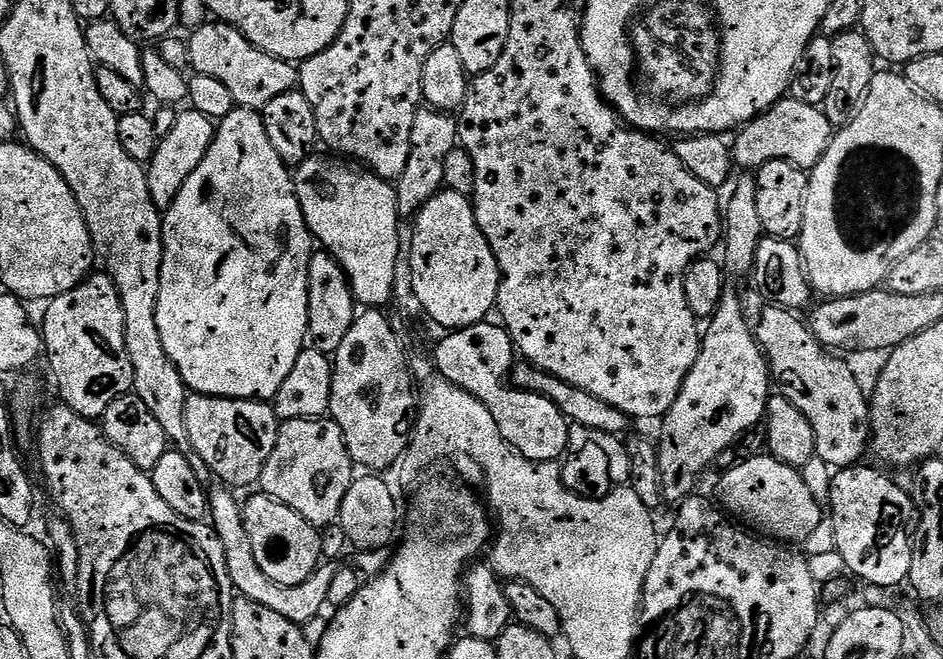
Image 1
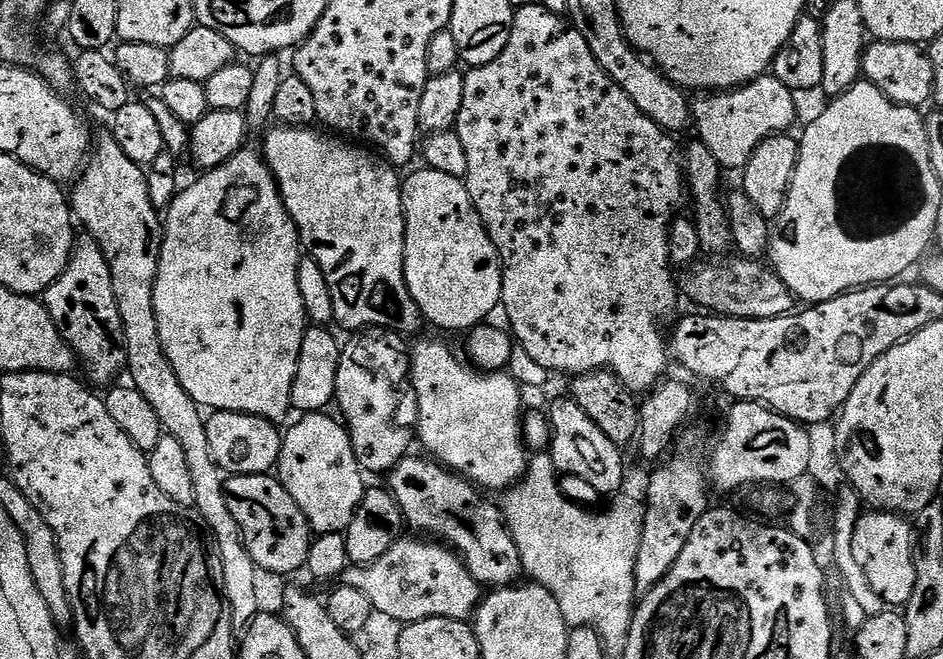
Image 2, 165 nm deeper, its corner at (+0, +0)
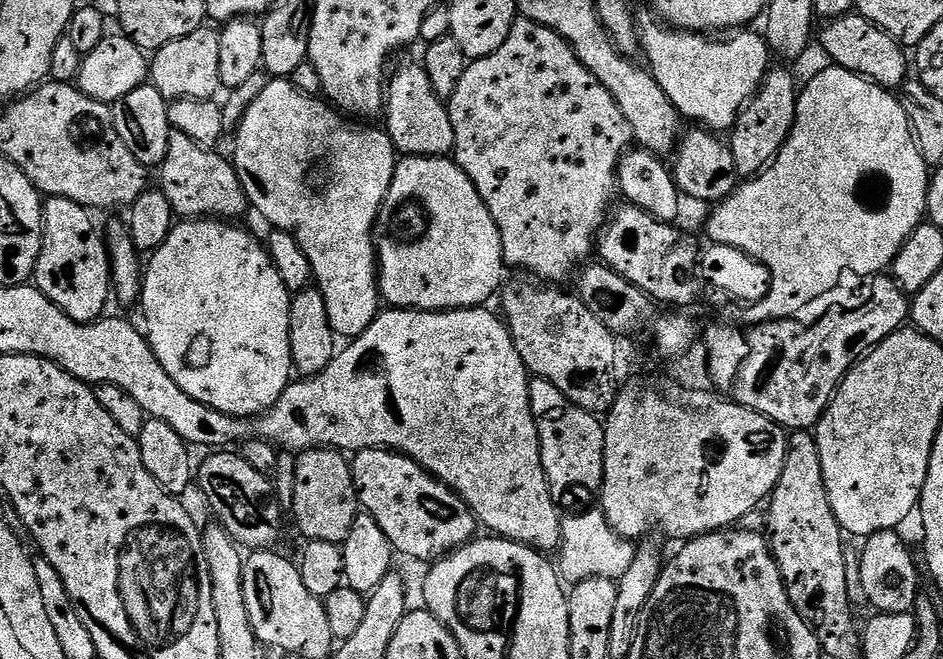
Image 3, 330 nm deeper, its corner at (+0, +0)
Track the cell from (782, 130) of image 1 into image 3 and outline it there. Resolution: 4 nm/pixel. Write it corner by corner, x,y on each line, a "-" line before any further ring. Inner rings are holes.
641,15
638,20
640,48
642,56
644,52
645,58
648,59
647,67
658,82
658,86
666,90
666,98
674,102
674,106
685,121
692,120
688,122
706,128
709,132
727,133
736,125
740,111
759,92
760,84
764,81
765,74
768,73
770,49
767,40
759,31
748,32
752,30
732,30
719,38
712,34
681,32
663,22
657,22
651,15
648,16

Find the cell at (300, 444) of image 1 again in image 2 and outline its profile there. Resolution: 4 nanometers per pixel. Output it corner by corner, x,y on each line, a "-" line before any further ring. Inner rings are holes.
304,414
299,419
280,441
278,479
313,533
343,532
366,491
366,476
355,457
349,431
328,414

